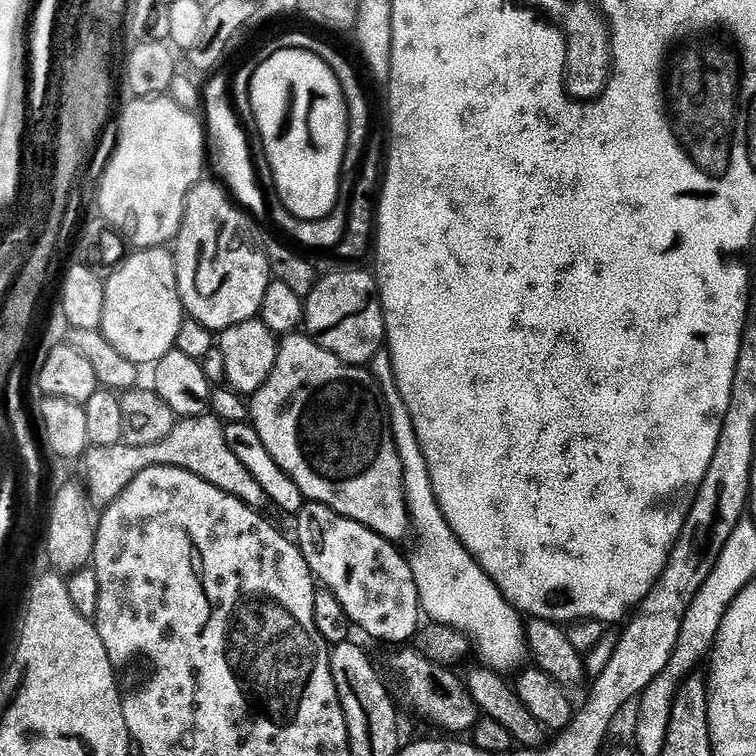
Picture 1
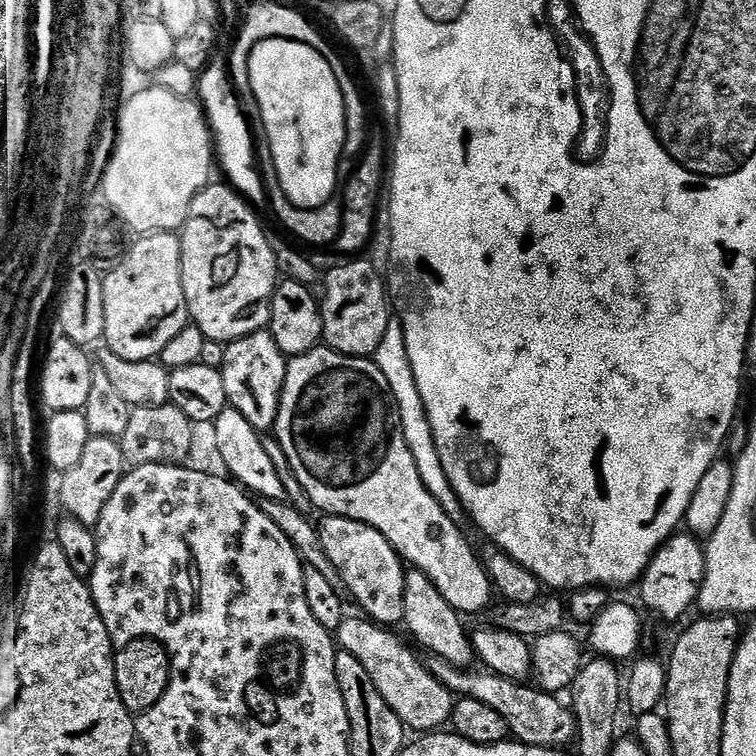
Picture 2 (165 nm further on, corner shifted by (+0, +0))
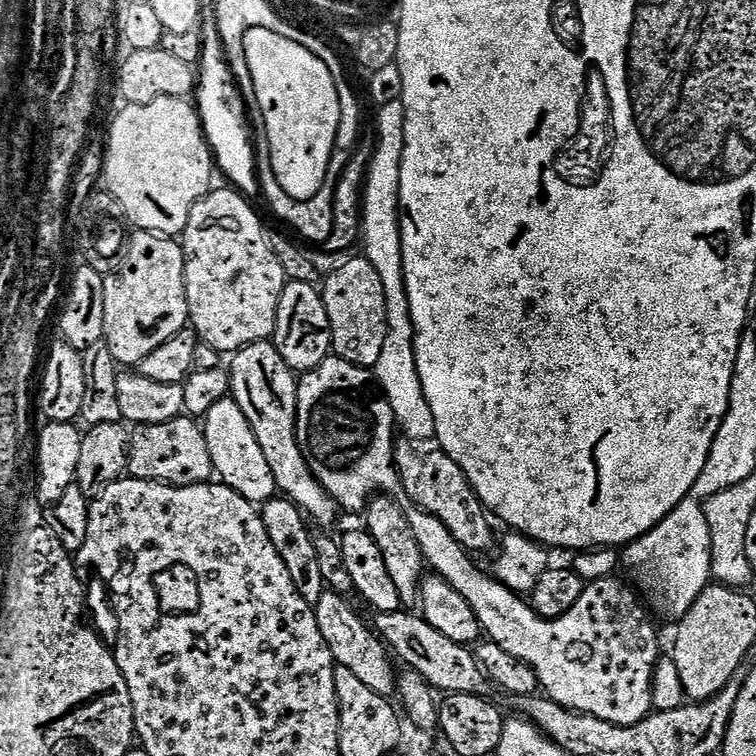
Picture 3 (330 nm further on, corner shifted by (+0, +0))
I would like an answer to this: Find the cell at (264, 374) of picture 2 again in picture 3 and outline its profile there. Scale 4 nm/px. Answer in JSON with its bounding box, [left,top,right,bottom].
[231,340,338,524]

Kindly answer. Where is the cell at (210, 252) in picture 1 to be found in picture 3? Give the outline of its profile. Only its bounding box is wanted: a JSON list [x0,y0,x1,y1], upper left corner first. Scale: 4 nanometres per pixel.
[182,188,286,354]

